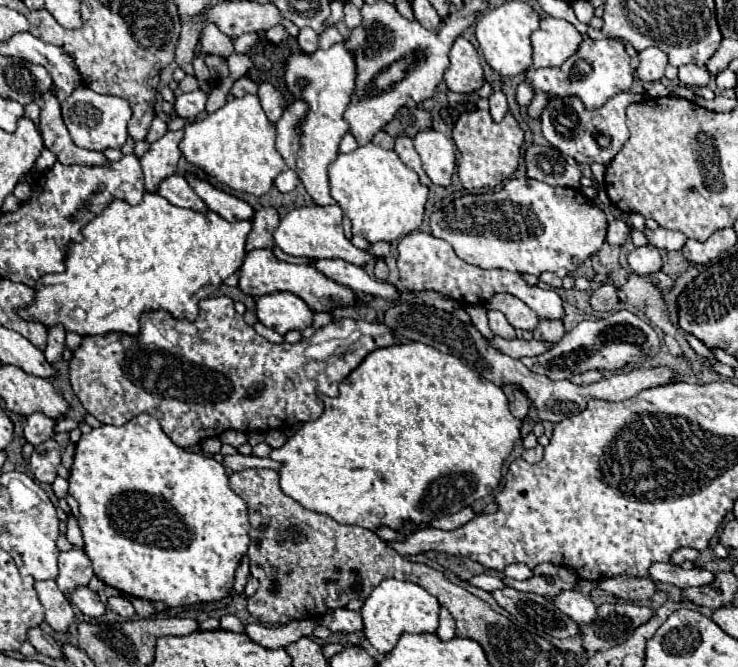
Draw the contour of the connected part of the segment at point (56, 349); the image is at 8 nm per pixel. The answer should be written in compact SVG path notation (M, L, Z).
M54 325L52 329L48 329L48 347L46 347L46 351L44 351L48 363L54 363L56 359L62 357L64 337L66 337L66 331L64 331L62 325Z

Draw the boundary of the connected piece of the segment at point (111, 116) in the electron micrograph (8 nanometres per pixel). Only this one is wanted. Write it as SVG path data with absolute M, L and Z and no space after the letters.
M78 87L66 101L62 101L62 119L72 135L72 141L78 147L104 151L104 149L120 149L128 139L128 121L132 117L130 105L122 97L100 95L88 87Z

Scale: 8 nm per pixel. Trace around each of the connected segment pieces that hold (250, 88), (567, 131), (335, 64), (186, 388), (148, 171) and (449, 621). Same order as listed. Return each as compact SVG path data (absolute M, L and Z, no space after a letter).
M248 77L236 79L234 85L232 85L232 89L230 89L230 93L232 93L234 97L242 97L242 95L246 95L246 93L256 93L256 91L258 91L258 85L256 85L252 79L248 79Z
M618 93L606 101L600 109L586 109L578 97L552 97L542 111L542 133L560 153L574 157L578 163L602 163L610 165L620 147L628 141L626 107L642 101L636 93Z
M342 43L330 49L318 49L312 55L290 55L286 67L286 83L296 99L308 103L308 113L302 123L302 149L298 151L298 177L306 191L318 205L332 205L328 187L328 165L338 157L338 145L344 133L348 133L348 123L342 113L350 103L350 95L356 85L356 67L352 53L346 51Z
M208 297L200 301L200 315L196 321L188 321L188 319L176 319L172 317L168 311L146 311L140 315L140 333L138 335L126 335L126 333L106 333L106 335L86 335L80 343L80 347L74 351L68 367L70 367L70 383L72 389L76 393L76 397L80 399L80 403L84 405L84 409L94 415L100 423L108 423L108 425L124 425L128 419L140 415L140 413L148 413L152 417L156 417L164 429L164 433L178 445L178 447L192 447L198 445L202 439L208 437L220 437L224 431L228 429L236 429L242 431L246 435L256 433L256 431L270 431L270 429L284 429L284 427L292 427L292 425L300 425L300 423L308 423L308 421L316 421L322 415L324 403L318 397L318 389L324 389L322 393L326 393L328 387L334 387L334 395L336 393L336 385L352 371L360 365L360 361L374 349L378 347L388 347L398 343L398 339L392 335L392 331L382 325L382 323L368 323L368 321L354 321L354 319L340 319L334 321L326 327L320 327L312 337L304 337L302 341L290 345L290 343L270 343L264 337L260 337L254 327L250 327L242 315L236 313L234 309L234 301L230 297Z
M168 131L162 139L158 139L156 143L150 143L150 149L140 157L140 165L142 165L142 171L144 171L144 187L146 191L156 191L158 183L170 175L176 173L176 167L178 167L178 159L180 159L180 145L182 141L182 131Z
M440 609L440 627L436 631L436 635L442 639L442 641L448 641L448 639L454 639L456 637L456 623L454 623L454 617L448 613L448 609Z

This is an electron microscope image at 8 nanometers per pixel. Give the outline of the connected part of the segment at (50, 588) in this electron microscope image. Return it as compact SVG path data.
M36 581L34 589L46 611L46 623L54 631L68 631L70 623L74 621L74 609L68 597L58 589L56 581Z

